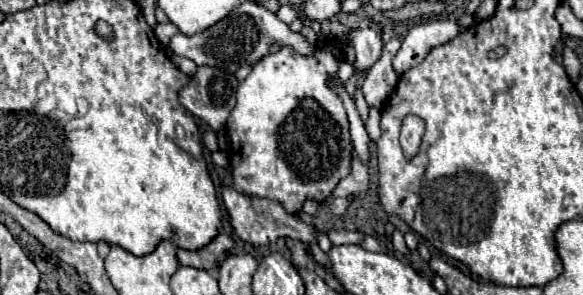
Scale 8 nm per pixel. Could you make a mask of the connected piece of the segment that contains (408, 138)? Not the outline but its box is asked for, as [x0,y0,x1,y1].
[400,115,424,160]

